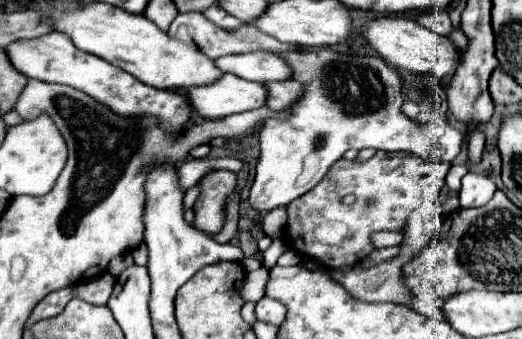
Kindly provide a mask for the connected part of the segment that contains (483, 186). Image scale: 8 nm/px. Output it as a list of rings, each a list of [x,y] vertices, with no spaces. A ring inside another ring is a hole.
[[[468,172],[462,178],[462,188],[460,188],[460,206],[462,208],[480,208],[484,206],[496,192],[496,184],[476,172]]]

